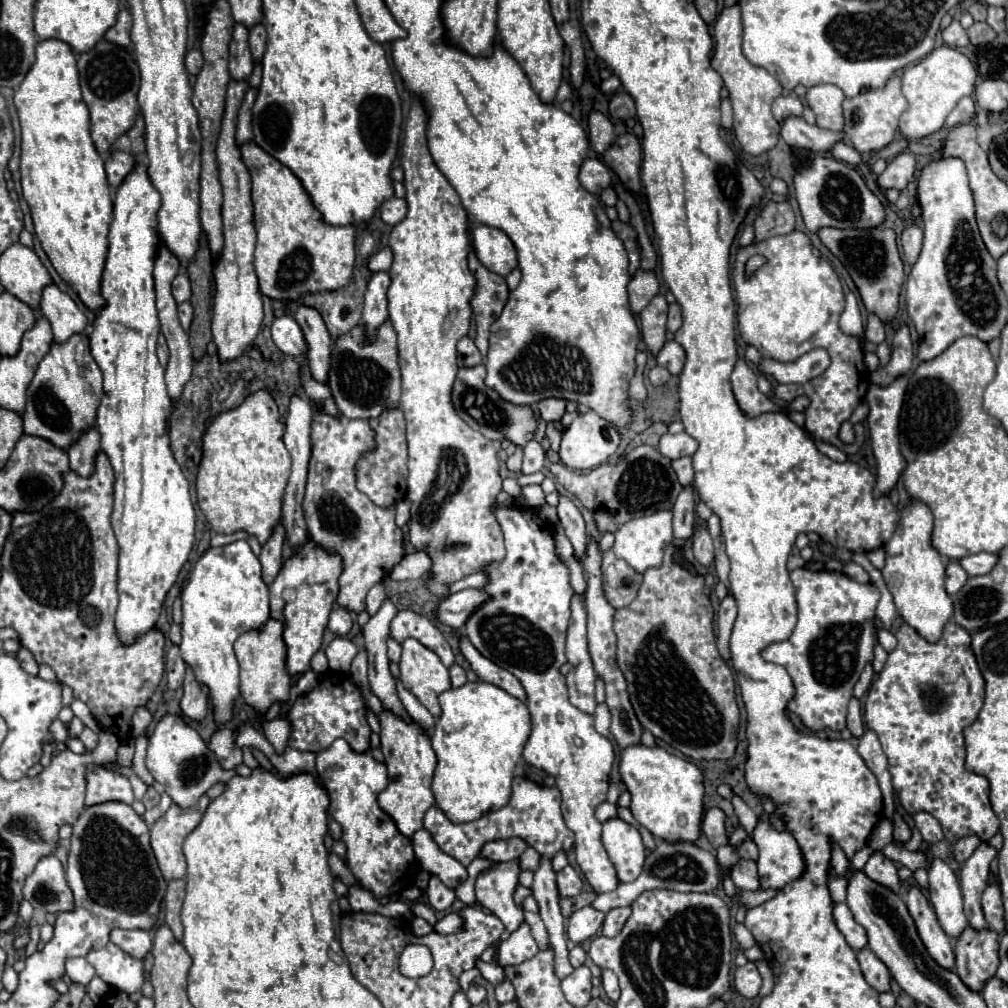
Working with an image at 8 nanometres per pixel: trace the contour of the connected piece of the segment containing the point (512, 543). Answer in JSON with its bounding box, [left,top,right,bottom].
[464,503,620,893]

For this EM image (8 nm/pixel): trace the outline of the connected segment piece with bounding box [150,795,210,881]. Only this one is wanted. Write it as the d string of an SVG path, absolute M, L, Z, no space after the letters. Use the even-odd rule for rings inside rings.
M204 795L194 807L172 805L164 817L160 817L152 829L152 849L158 861L158 867L166 881L182 879L186 875L186 859L182 853L182 843L200 823L210 799Z

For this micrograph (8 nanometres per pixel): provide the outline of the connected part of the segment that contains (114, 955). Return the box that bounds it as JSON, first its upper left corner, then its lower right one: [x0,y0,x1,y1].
[86,943,144,993]

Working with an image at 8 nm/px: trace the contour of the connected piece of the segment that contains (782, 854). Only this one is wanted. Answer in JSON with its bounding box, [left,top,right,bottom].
[754,801,804,889]

